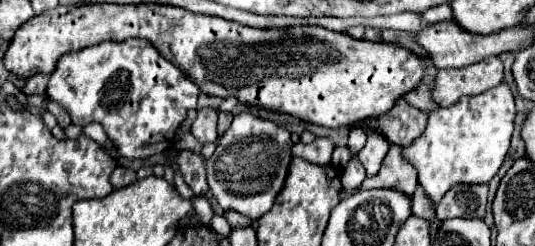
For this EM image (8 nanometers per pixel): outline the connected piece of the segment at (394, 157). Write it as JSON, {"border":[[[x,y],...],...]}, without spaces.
{"border":[[[391,145],[389,153],[383,159],[383,165],[375,177],[367,177],[361,183],[359,191],[365,189],[395,189],[405,193],[407,197],[413,197],[417,189],[417,171],[407,165],[401,157],[401,147]]]}

